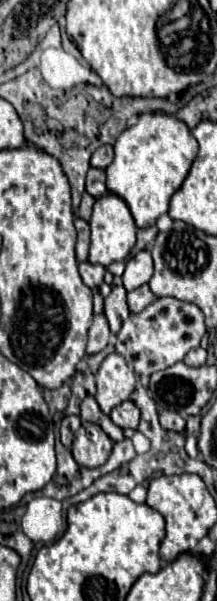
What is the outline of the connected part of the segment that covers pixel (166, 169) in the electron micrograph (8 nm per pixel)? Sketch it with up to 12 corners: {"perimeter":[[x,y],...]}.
{"perimeter":[[154,110],[114,144],[108,192],[138,228],[168,212],[198,144]]}

